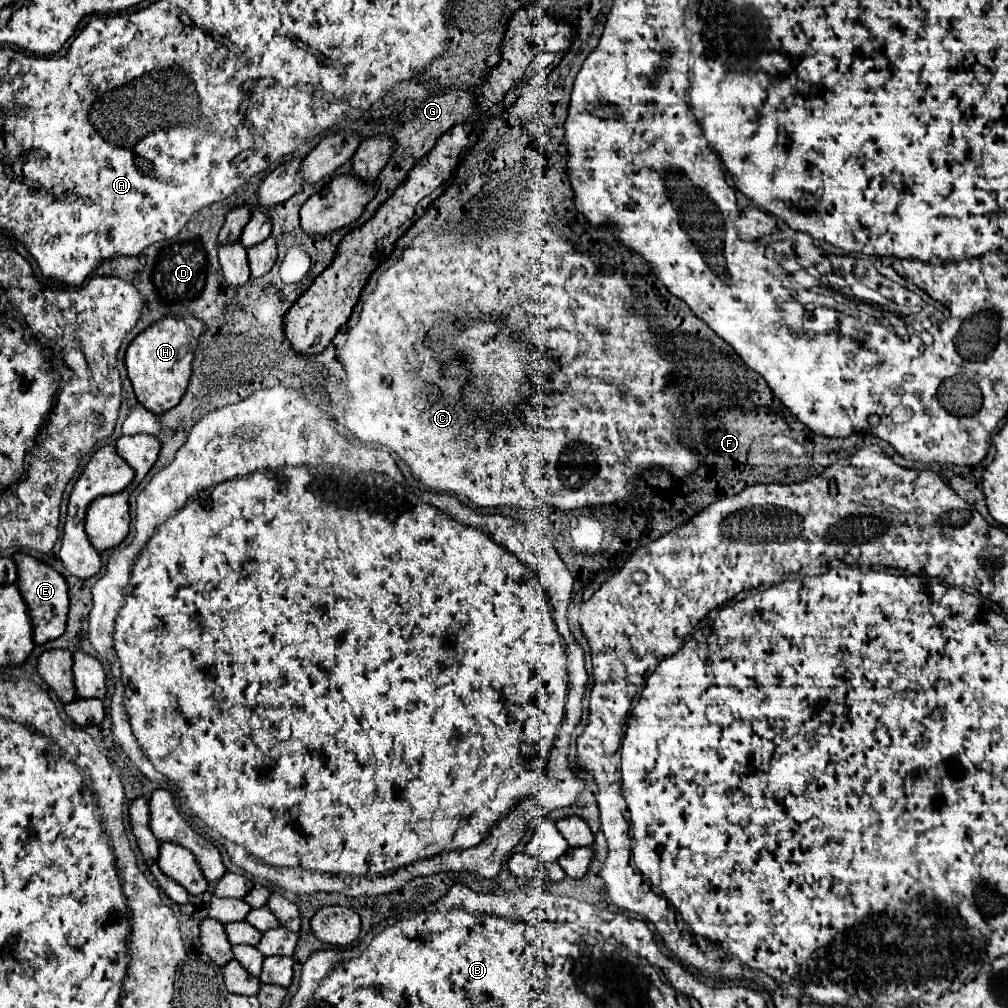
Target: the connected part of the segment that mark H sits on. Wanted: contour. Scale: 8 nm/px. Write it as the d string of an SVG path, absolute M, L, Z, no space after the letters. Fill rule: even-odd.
M166 316L140 332L126 350L126 368L132 380L136 398L154 414L164 414L174 408L190 382L192 360L198 338L204 334L204 322L196 316Z

